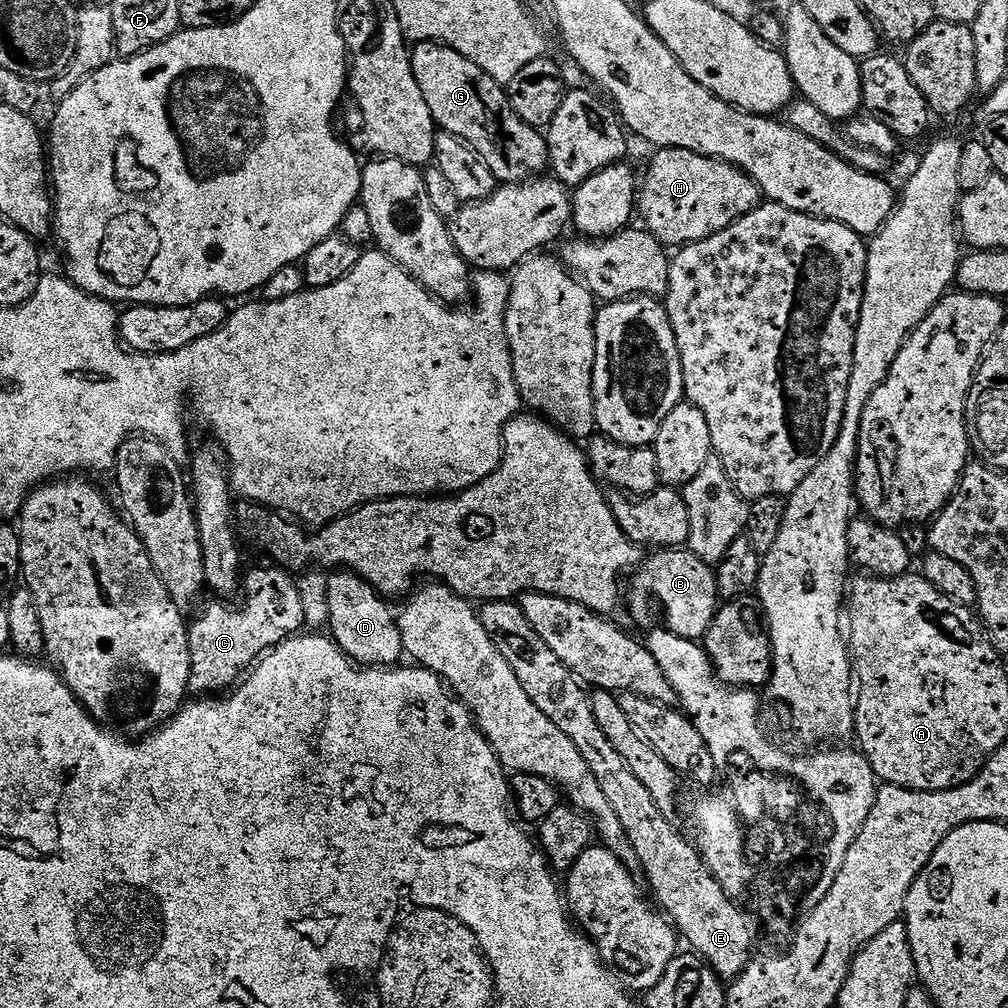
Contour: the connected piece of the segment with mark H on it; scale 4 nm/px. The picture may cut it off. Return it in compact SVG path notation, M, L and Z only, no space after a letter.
M661 148L655 153L648 177L643 177L638 192L638 216L644 219L643 227L651 232L665 246L683 246L702 242L722 230L726 230L736 220L760 207L762 193L760 187L749 176L725 160L715 160L713 156L703 156L681 148Z

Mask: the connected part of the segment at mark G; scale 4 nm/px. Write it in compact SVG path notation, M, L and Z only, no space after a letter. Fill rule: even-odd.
M420 42L411 49L414 78L418 78L418 87L422 89L422 98L426 98L426 106L430 106L430 114L436 119L439 131L449 132L461 142L467 144L473 152L477 152L482 162L496 176L501 185L523 184L539 177L543 168L549 167L548 142L545 133L539 128L531 128L512 108L508 100L505 85L500 84L486 70L470 62L458 50L447 48L445 44Z

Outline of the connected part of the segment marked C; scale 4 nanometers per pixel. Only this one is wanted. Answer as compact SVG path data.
M271 566L272 568L256 568L252 573L245 575L242 580L242 601L244 600L244 605L241 608L227 608L227 603L224 602L216 602L220 604L212 604L208 609L205 610L204 613L201 614L200 617L197 618L196 621L191 621L188 624L188 645L190 646L190 666L192 667L192 677L190 678L190 682L188 683L189 689L197 697L200 698L208 698L213 694L224 694L229 690L236 687L238 681L241 679L242 674L247 673L249 669L253 667L263 657L265 654L272 651L272 649L277 648L280 643L284 640L287 640L299 633L301 631L300 628L304 624L304 596L300 593L300 588L296 585L296 580L291 571L285 570L279 566Z

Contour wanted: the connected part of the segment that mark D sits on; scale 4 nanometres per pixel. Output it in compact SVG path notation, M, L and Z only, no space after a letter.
M336 570L328 580L330 635L348 659L360 666L396 666L405 655L397 613L387 599L351 570Z

